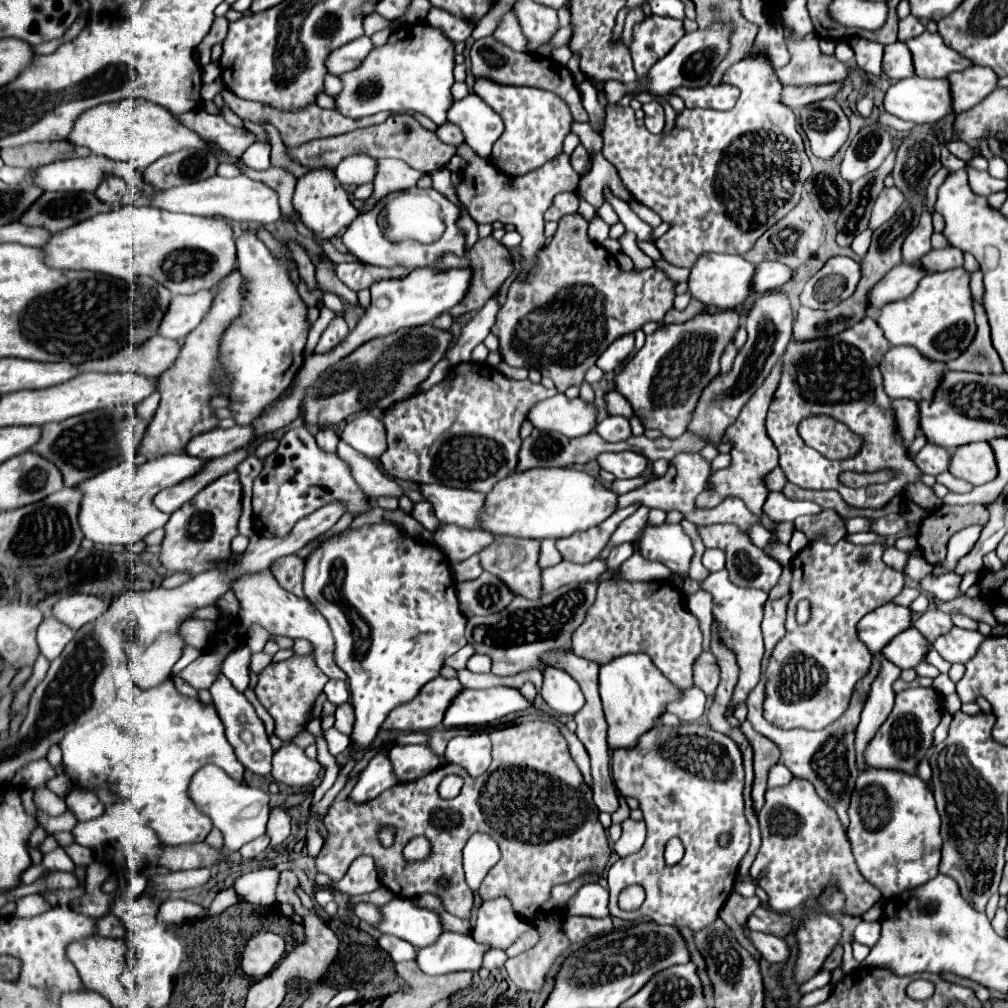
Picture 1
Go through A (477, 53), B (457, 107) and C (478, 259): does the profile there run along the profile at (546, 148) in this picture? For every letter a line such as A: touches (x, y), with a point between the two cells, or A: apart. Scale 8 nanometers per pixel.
A: touches (533, 87)
B: touches (496, 114)
C: apart

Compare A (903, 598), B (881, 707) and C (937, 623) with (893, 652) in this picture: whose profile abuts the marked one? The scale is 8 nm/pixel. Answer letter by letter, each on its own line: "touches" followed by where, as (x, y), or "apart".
A: apart
B: touches (890, 662)
C: touches (921, 635)

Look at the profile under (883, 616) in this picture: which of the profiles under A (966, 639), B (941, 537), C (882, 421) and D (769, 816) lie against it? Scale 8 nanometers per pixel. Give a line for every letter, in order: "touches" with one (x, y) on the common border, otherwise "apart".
A: apart
B: apart
C: apart
D: apart

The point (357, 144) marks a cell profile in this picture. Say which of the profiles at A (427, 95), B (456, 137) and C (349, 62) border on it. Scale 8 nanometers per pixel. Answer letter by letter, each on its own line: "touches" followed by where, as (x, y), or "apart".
A: touches (399, 112)
B: touches (443, 140)
C: apart

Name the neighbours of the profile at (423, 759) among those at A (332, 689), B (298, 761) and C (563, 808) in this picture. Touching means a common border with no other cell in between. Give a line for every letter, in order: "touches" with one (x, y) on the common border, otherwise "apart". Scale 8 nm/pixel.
A: apart
B: apart
C: touches (421, 777)

